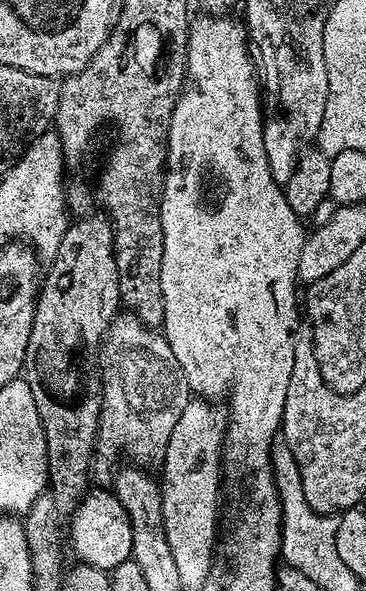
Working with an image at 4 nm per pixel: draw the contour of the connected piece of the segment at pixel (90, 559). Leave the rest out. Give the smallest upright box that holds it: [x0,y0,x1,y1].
[66,488,134,573]

